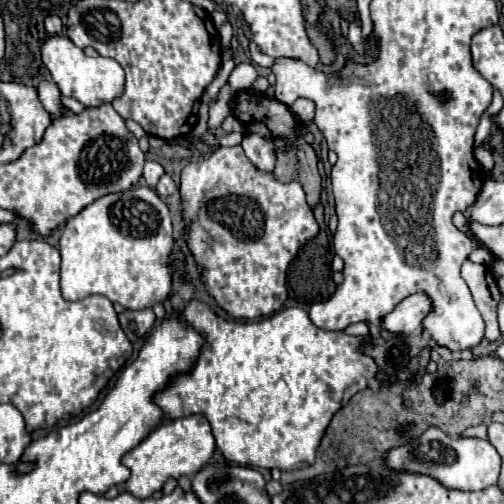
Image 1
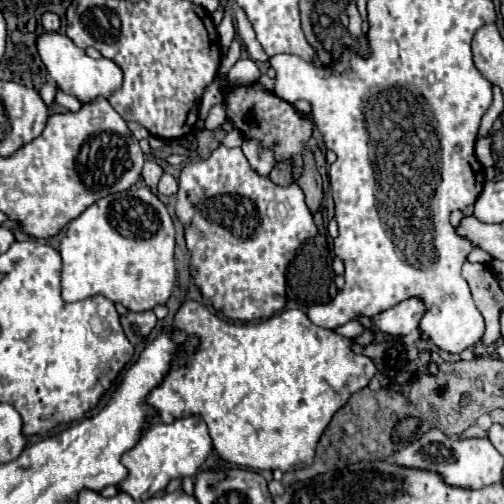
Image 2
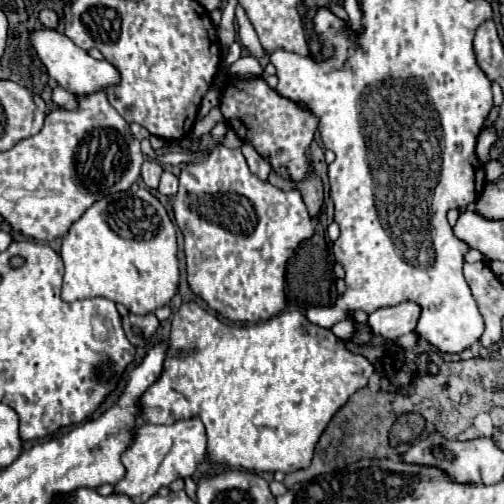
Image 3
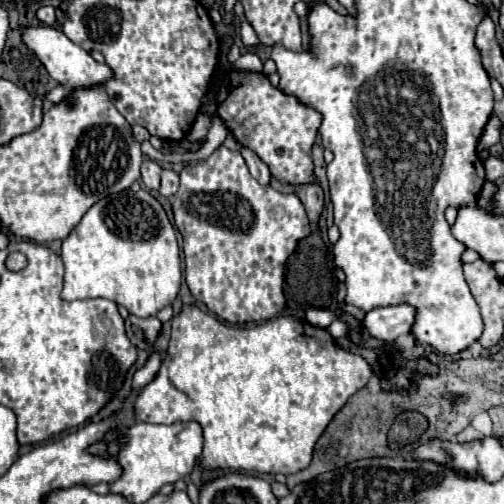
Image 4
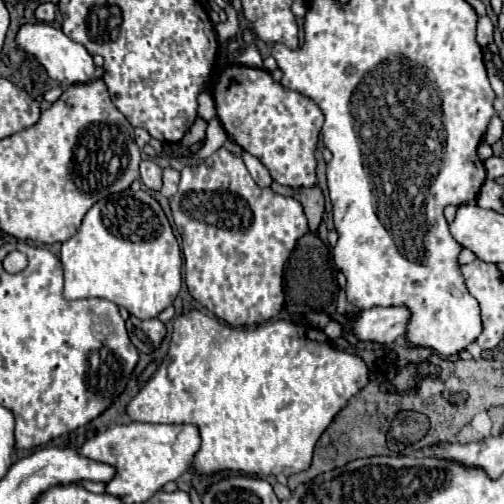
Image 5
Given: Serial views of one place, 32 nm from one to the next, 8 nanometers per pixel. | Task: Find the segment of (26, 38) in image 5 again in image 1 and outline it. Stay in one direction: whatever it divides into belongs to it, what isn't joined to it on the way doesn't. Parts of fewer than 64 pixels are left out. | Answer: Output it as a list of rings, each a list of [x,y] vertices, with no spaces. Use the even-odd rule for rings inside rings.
[[[46,36],[40,46],[42,62],[50,70],[54,82],[58,84],[64,96],[72,96],[84,106],[96,106],[102,102],[112,102],[124,90],[124,70],[112,58],[88,58],[82,48],[74,46],[68,36]]]

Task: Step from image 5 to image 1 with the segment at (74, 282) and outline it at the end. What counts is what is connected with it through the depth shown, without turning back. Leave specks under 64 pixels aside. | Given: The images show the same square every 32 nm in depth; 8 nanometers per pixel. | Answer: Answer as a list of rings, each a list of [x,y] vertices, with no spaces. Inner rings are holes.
[[[140,186],[134,190],[102,196],[100,200],[88,204],[64,226],[64,234],[60,238],[62,298],[74,302],[92,294],[102,294],[110,302],[118,302],[128,310],[146,310],[154,304],[162,304],[172,294],[172,250],[174,228],[170,212],[152,188]]]

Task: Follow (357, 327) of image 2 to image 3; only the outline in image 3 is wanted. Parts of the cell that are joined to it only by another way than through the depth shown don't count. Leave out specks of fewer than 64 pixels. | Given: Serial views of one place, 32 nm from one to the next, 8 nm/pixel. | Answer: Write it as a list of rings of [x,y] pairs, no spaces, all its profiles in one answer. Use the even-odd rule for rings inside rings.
[[[345,320],[345,321],[341,321],[341,322],[336,323],[331,328],[331,331],[338,338],[348,340],[353,336],[353,334],[355,332],[355,328],[354,328],[354,324],[352,321]]]

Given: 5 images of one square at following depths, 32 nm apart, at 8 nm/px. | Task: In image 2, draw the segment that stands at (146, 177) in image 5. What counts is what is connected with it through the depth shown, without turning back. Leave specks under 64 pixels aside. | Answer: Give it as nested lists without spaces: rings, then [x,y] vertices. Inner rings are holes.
[[[146,160],[146,162],[144,162],[144,168],[142,168],[142,178],[144,178],[146,186],[148,186],[148,188],[156,188],[162,172],[164,172],[164,170],[162,170],[162,166],[160,166],[158,162]]]

